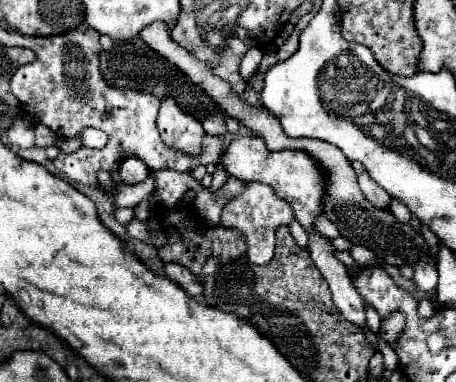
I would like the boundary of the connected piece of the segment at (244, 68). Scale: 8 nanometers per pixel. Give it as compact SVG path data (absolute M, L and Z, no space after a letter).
M252 48L246 56L244 56L244 60L242 60L242 66L240 66L240 74L242 74L242 78L244 80L248 80L250 78L250 74L258 68L258 64L260 64L260 60L262 60L262 50L258 50L258 48Z

